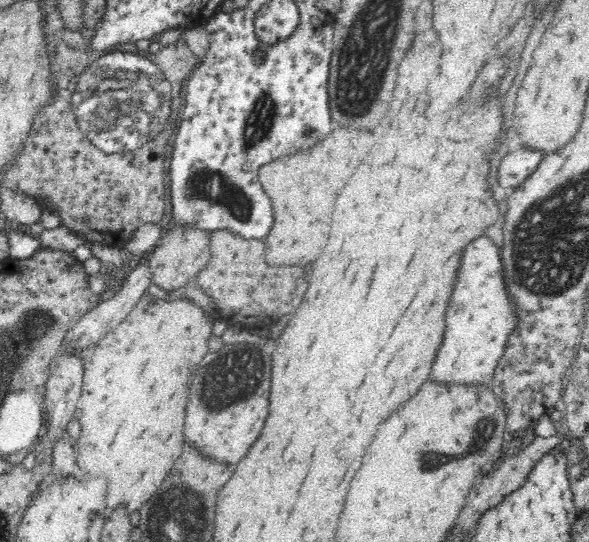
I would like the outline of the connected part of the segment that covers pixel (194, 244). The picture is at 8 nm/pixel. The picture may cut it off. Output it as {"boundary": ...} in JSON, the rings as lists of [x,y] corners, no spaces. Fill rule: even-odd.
{"boundary":[[[171,226],[165,237],[160,238],[159,242],[149,252],[147,258],[147,270],[149,270],[149,280],[161,291],[171,295],[177,289],[187,287],[198,273],[205,269],[210,261],[209,257],[209,237],[208,232],[199,229],[179,228]]]}

